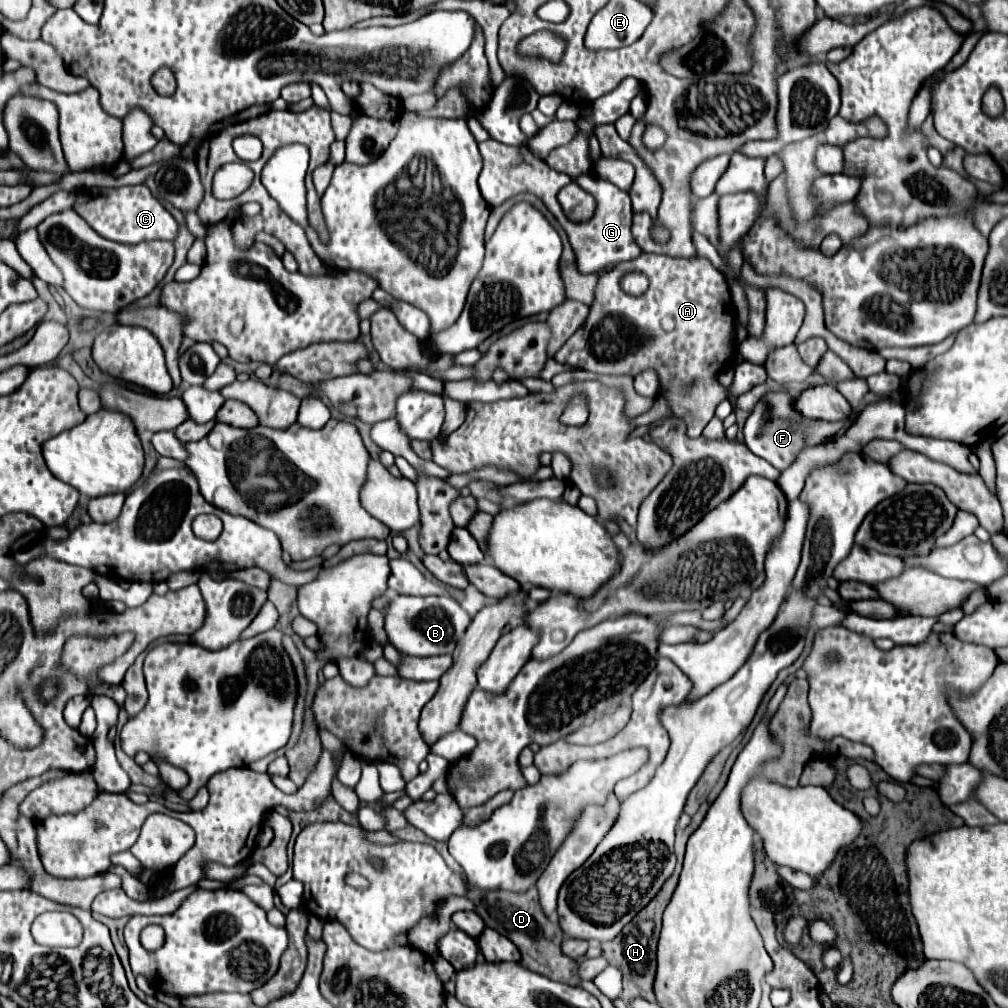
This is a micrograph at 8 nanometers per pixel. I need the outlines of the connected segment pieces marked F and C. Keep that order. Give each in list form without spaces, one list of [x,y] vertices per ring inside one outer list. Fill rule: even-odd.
[[[768,392],[764,398],[758,400],[758,404],[754,406],[754,410],[750,412],[744,424],[744,442],[750,448],[750,452],[764,458],[780,472],[790,468],[796,462],[798,454],[810,446],[808,444],[810,418],[802,416],[794,408],[794,402],[796,402],[796,396],[788,392]]]
[[[146,184],[120,186],[120,188],[82,188],[76,198],[76,212],[106,240],[122,244],[138,244],[150,240],[174,242],[178,234],[178,222],[174,216],[152,196]]]

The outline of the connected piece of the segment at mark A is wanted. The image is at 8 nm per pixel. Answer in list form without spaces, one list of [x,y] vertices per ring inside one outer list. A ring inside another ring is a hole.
[[[642,254],[630,264],[618,264],[600,276],[596,300],[588,320],[580,330],[554,354],[556,362],[580,366],[600,374],[632,374],[644,368],[654,368],[660,376],[660,394],[670,400],[676,418],[686,422],[686,434],[698,438],[704,426],[712,420],[716,406],[726,398],[724,386],[716,382],[716,374],[734,366],[734,356],[728,354],[726,340],[734,328],[734,312],[730,290],[724,276],[706,260],[682,260],[664,254]],[[628,272],[644,272],[650,286],[644,294],[626,294],[620,280]],[[610,316],[620,318],[616,340],[632,342],[628,352],[614,354],[610,346]],[[628,324],[636,330],[630,332]]]

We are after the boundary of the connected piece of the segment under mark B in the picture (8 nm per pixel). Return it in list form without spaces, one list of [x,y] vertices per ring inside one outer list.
[[[394,596],[384,612],[384,628],[390,644],[402,654],[436,656],[452,654],[456,642],[470,624],[468,614],[450,596]]]

